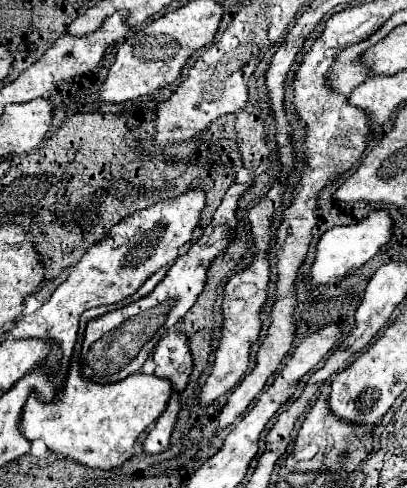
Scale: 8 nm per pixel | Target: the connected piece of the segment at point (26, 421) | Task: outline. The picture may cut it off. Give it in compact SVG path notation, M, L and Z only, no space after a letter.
M71 363L67 379L53 401L49 401L49 403L41 401L37 397L37 393L29 395L29 399L23 407L23 413L21 413L19 427L21 427L21 433L27 441L43 439L45 445L49 447L49 451L53 451L57 455L69 457L77 463L83 463L83 465L95 467L95 469L115 469L133 455L133 445L135 445L139 433L145 431L145 427L149 427L161 415L161 411L167 405L169 395L171 395L169 381L159 379L155 375L135 373L119 383L99 385L99 383L91 383L91 381L81 379L77 373L77 363Z

